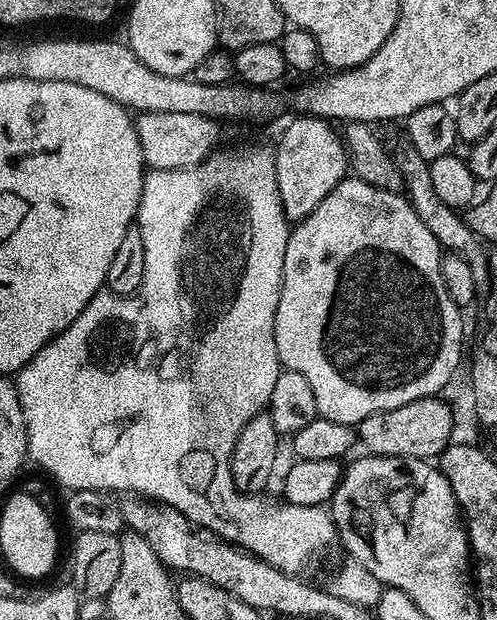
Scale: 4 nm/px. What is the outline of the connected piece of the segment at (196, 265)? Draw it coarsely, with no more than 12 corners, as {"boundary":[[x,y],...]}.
{"boundary":[[269,147],[143,175],[144,282],[17,372],[29,459],[281,572],[238,491],[280,371]]}

